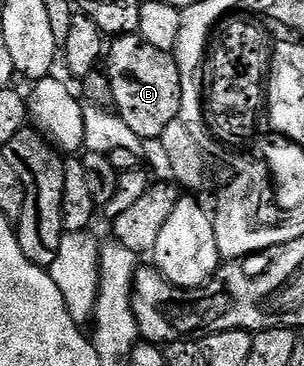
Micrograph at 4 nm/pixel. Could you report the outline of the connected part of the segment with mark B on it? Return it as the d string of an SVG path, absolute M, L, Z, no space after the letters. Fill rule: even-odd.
M139 33L113 37L106 50L106 73L114 92L115 113L140 139L160 138L166 132L166 124L179 119L182 80L175 57L169 51L146 44Z

